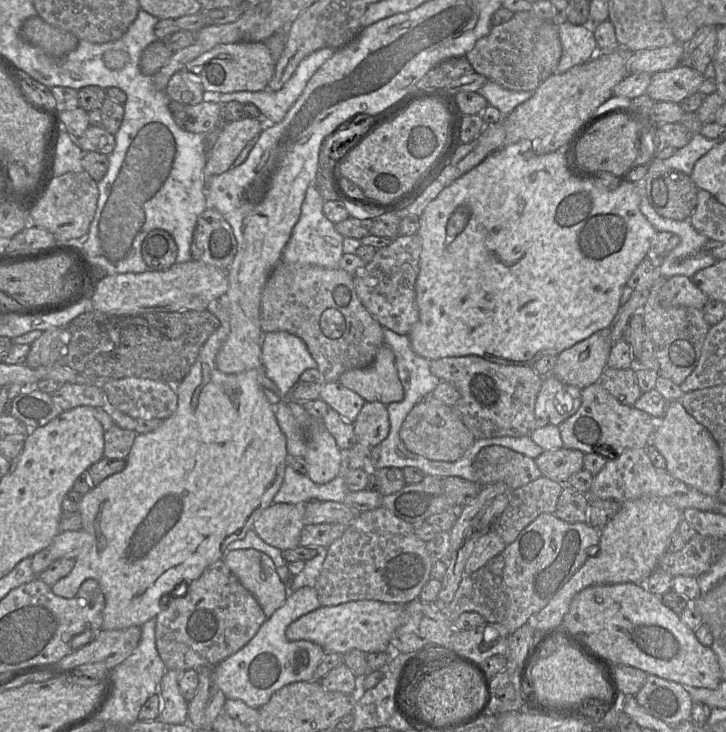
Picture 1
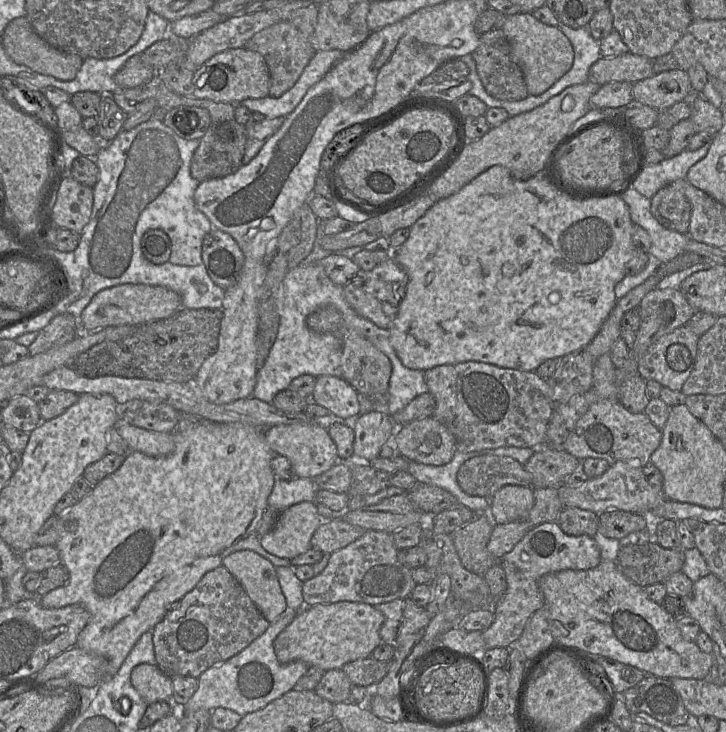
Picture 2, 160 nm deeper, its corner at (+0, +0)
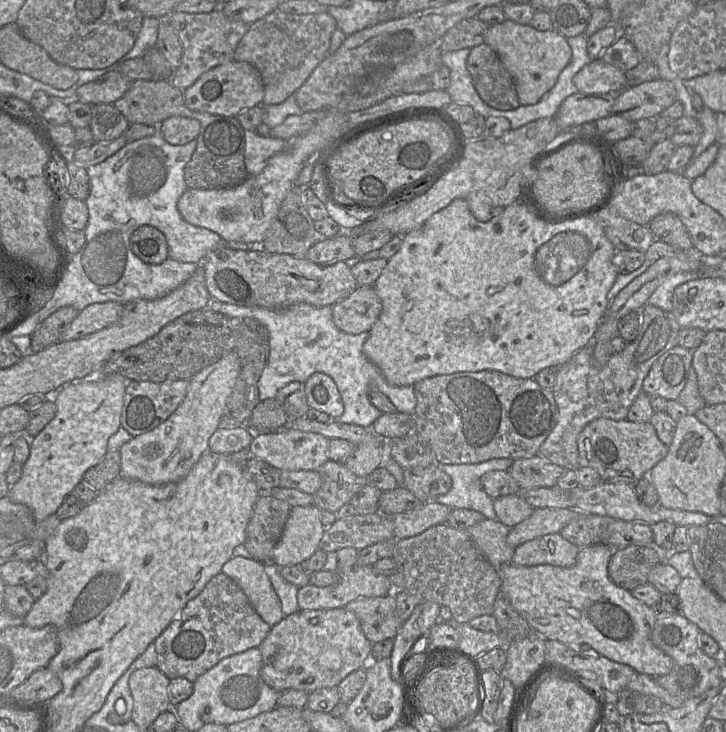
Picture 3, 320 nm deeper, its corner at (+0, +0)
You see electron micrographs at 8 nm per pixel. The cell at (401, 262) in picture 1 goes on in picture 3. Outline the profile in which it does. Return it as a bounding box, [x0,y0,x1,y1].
[333,286,382,334]

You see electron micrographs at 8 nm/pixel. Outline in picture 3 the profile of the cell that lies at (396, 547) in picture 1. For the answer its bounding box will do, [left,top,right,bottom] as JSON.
[298,548,394,610]

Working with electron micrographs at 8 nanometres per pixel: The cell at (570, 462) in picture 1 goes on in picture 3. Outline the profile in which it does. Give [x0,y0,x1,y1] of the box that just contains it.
[507,454,566,490]

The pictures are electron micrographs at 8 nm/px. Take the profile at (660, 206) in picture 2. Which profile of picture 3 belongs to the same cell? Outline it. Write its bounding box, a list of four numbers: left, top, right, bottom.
[648,212,693,253]

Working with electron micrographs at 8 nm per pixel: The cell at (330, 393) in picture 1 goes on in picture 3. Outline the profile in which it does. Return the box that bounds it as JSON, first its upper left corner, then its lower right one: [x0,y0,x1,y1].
[304,372,344,419]

